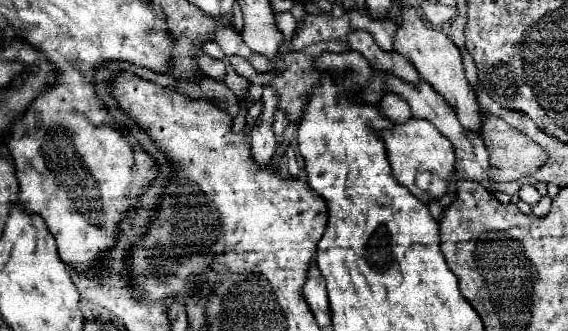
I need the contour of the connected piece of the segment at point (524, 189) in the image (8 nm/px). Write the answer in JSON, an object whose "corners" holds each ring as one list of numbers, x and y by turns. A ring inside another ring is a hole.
{"corners":[[521,186,521,190,519,190,519,198,523,200,523,202,527,202,527,204,535,204,539,198,541,198,541,194,537,192,537,188,535,186]]}

